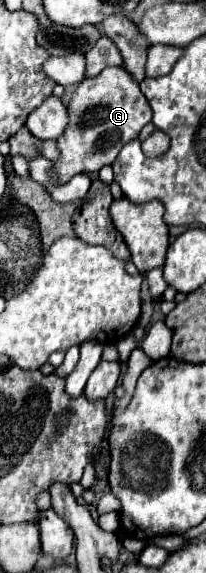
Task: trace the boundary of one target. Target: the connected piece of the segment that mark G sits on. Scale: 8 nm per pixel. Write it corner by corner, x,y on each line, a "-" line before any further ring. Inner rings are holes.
108,67
96,77
84,79
68,103
70,123
58,139
60,159
54,161
54,173
68,181
76,173
100,171
104,165
114,163
120,149
138,137
140,129
150,123
152,109
142,95
136,79
124,67

